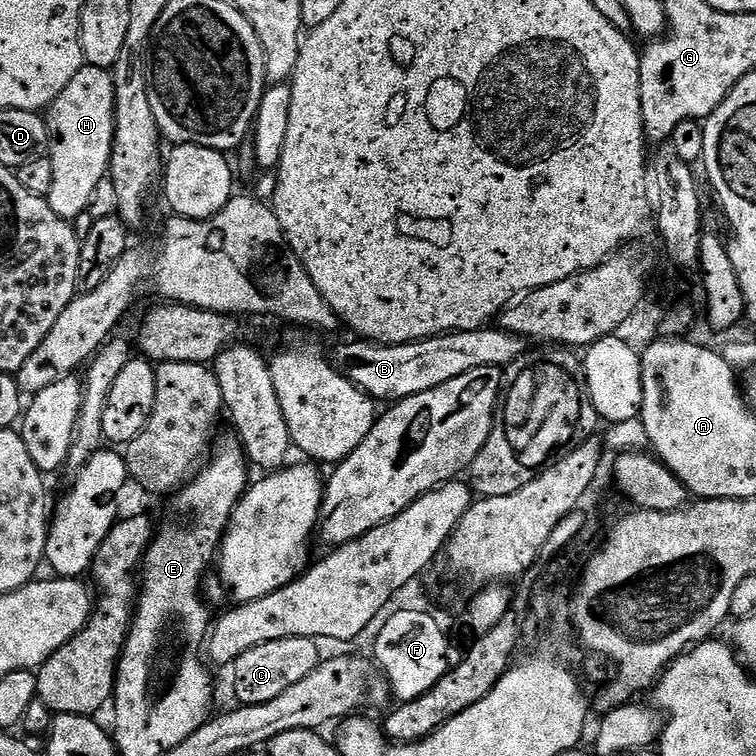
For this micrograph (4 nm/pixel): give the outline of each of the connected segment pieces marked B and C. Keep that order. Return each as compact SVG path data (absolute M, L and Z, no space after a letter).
M499 326L475 328L469 332L446 332L443 336L432 336L429 340L415 340L409 344L378 344L352 338L349 344L337 346L334 363L369 396L380 402L395 402L434 390L450 382L450 378L458 378L458 374L466 374L466 370L474 370L478 366L503 369L524 355L524 344L525 337L505 332Z
M287 636L270 642L262 642L262 646L254 646L254 650L246 650L231 665L232 684L236 687L236 696L241 705L261 704L278 698L278 694L290 690L290 686L302 682L306 674L310 674L320 665L321 645L310 636Z

